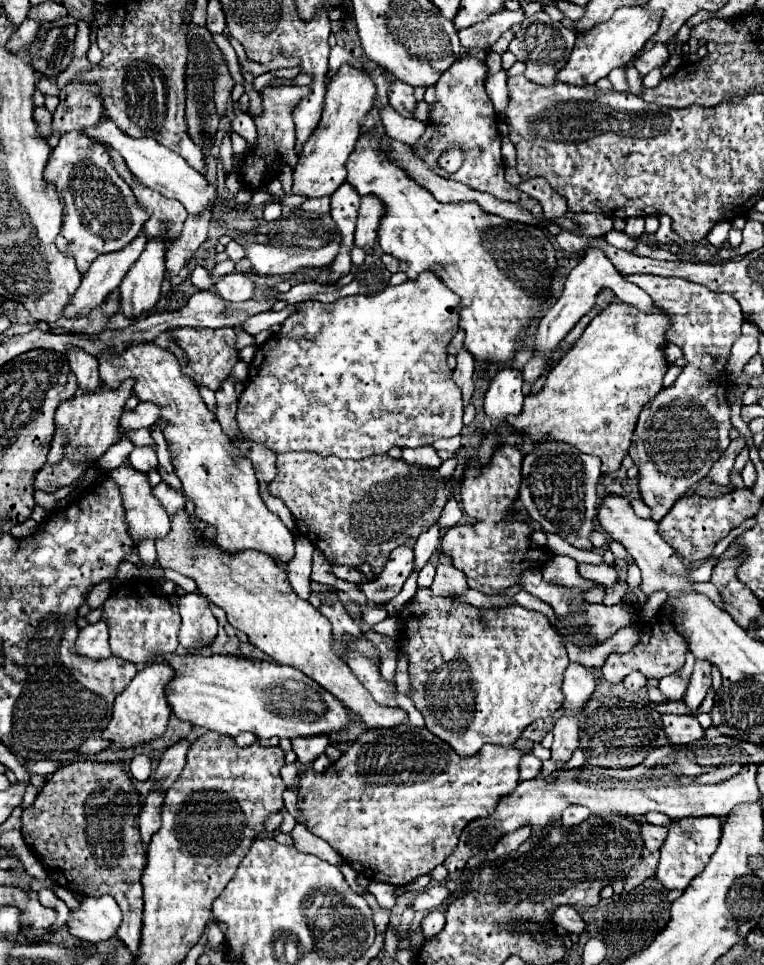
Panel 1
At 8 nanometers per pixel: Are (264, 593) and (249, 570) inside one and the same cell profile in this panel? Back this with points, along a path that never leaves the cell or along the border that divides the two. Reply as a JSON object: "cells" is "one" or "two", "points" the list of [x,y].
{"cells":"one","points":[[256,583]]}

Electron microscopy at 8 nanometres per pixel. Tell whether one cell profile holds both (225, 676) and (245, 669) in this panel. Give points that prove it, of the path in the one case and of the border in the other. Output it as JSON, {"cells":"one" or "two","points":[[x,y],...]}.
{"cells":"one","points":[[236,673]]}

